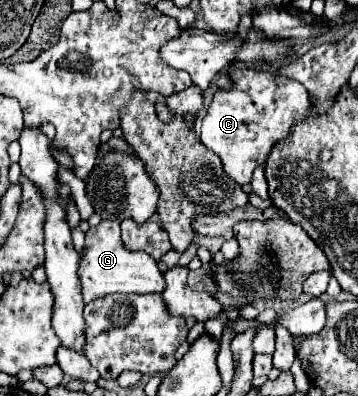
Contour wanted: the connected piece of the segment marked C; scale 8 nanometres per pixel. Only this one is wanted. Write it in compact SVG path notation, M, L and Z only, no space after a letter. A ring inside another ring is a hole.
M234 67L228 69L228 75L234 87L230 91L216 91L202 121L202 143L222 159L226 173L244 185L250 183L252 171L268 159L272 147L288 137L292 125L310 115L312 103L306 89L294 83L294 79Z

